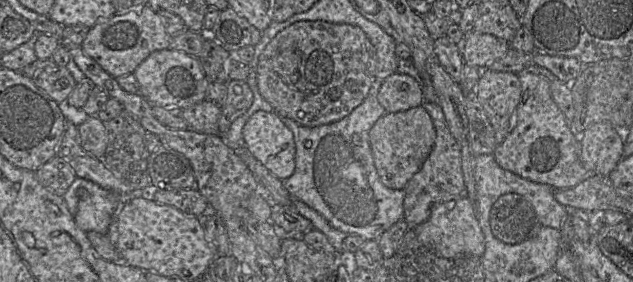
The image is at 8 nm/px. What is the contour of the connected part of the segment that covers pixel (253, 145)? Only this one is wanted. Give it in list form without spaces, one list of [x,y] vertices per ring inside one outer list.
[[[256,111],[242,133],[245,146],[273,175],[285,180],[294,173],[294,136],[276,112]]]

